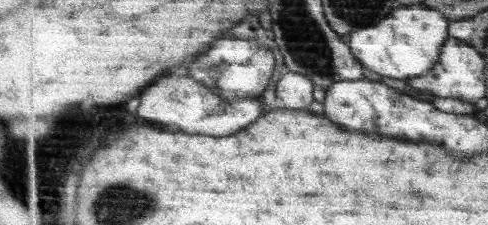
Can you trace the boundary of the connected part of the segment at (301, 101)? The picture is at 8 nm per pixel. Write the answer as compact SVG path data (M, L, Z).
M290 71L277 84L280 106L293 110L309 110L315 101L316 83L306 75Z

